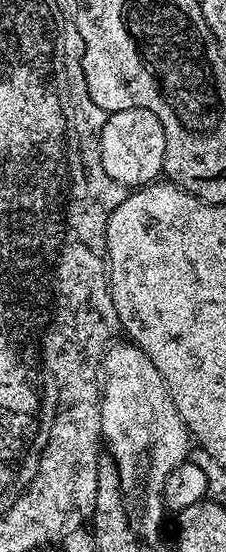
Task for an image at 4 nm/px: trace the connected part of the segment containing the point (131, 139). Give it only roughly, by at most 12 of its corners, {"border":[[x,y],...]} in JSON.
{"border":[[156,113],[107,114],[100,137],[108,177],[137,189],[163,174]]}

